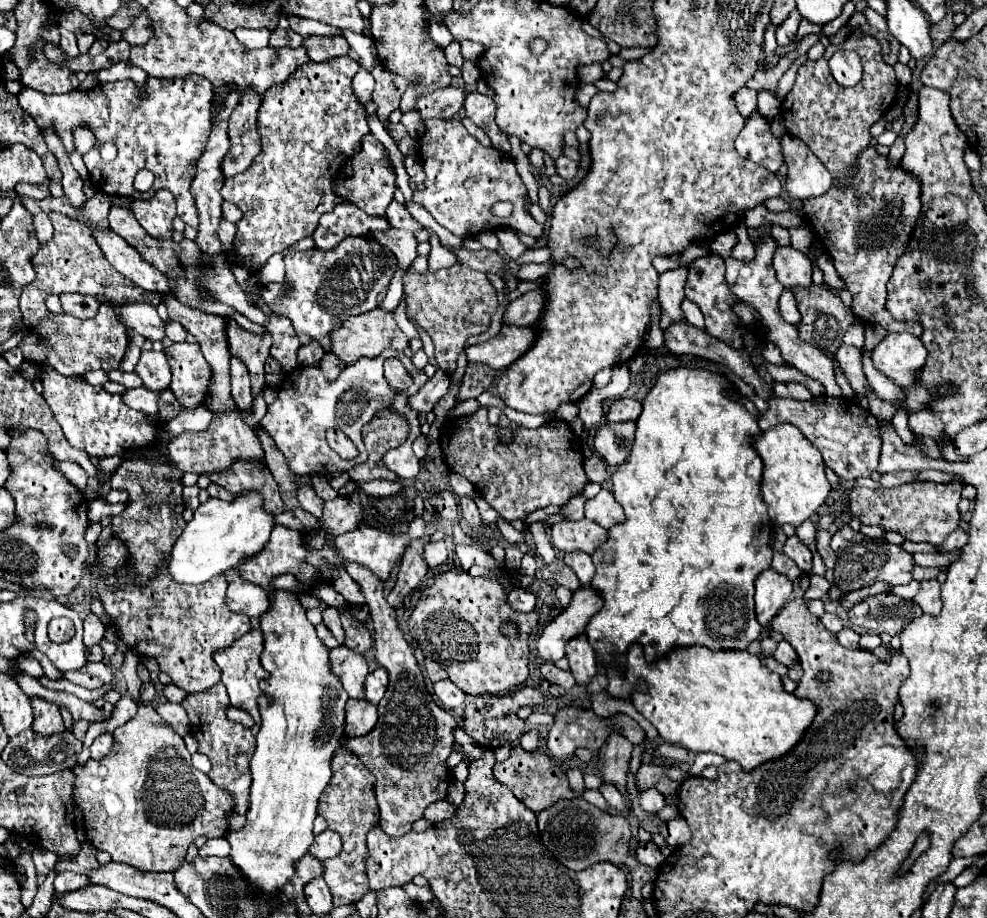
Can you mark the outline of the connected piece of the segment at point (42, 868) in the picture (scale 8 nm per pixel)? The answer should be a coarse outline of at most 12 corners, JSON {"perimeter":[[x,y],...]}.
{"perimeter":[[34,848],[36,874],[48,874],[58,856],[44,848]]}

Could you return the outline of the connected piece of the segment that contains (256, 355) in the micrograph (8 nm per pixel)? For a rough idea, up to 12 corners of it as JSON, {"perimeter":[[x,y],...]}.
{"perimeter":[[226,318],[230,356],[246,364],[256,396],[264,386],[270,332]]}

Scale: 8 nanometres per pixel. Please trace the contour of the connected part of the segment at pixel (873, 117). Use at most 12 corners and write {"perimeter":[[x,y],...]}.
{"perimeter":[[854,30],[840,50],[862,80],[840,86],[820,62],[798,70],[780,118],[840,178],[894,104],[880,42]]}

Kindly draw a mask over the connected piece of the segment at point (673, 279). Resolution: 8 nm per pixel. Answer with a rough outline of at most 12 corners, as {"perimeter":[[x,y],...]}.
{"perimeter":[[688,268],[660,274],[660,328],[684,320]]}

